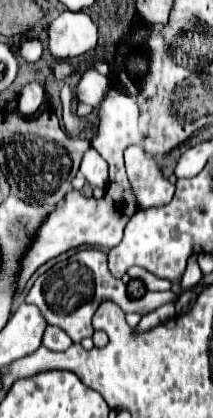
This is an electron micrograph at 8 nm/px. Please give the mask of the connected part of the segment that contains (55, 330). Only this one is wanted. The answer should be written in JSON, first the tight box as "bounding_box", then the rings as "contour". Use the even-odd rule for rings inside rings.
{"bounding_box":[42,325,72,351],"contour":[[[48,325],[46,331],[44,331],[44,341],[42,345],[46,345],[48,349],[52,351],[64,351],[72,345],[72,339],[60,329],[60,327],[54,327],[54,325]]]}

